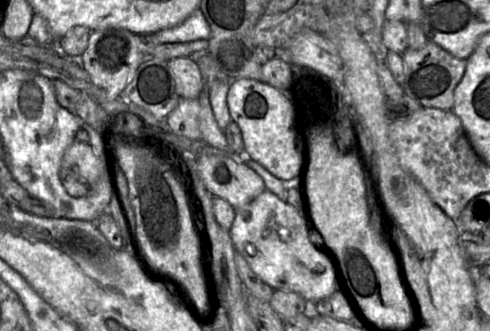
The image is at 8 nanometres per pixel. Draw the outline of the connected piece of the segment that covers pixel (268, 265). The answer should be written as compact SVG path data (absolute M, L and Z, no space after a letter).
M265 190L248 204L236 209L229 230L234 248L245 258L252 271L274 290L292 291L308 302L315 302L340 290L338 274L333 263L316 247L310 227L300 211Z

